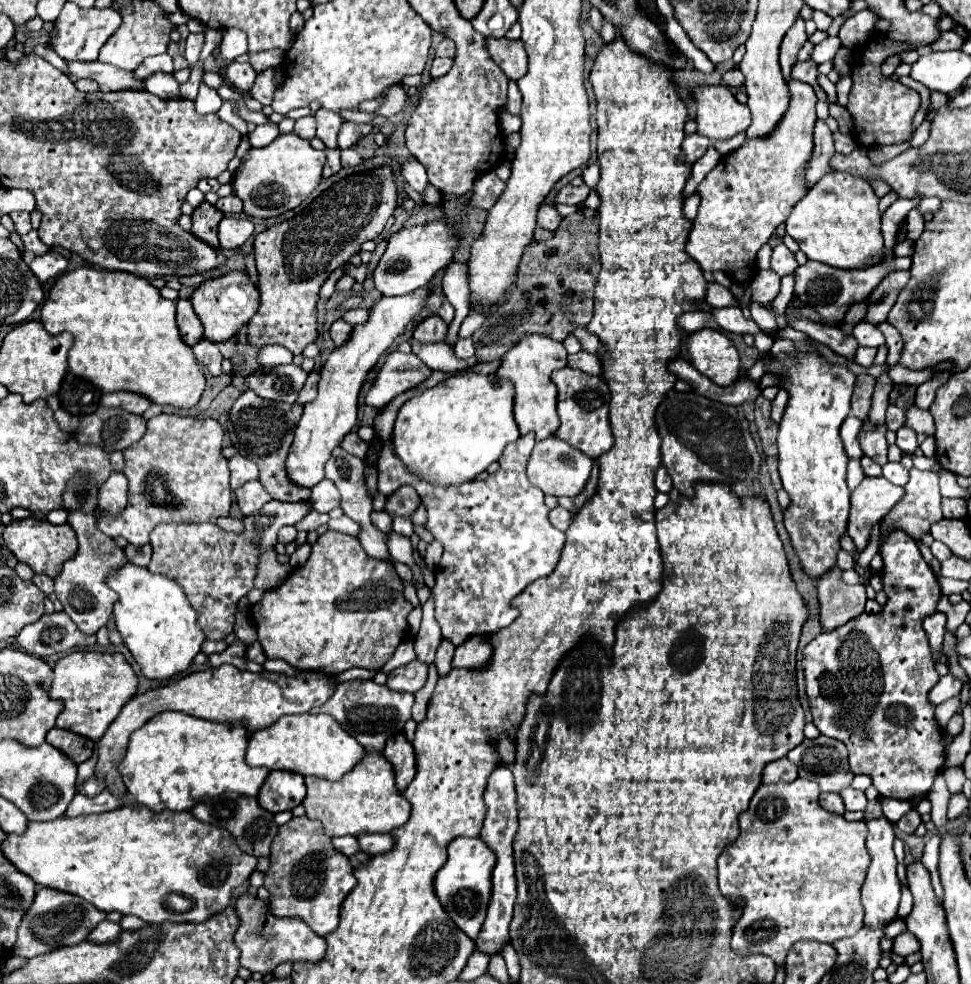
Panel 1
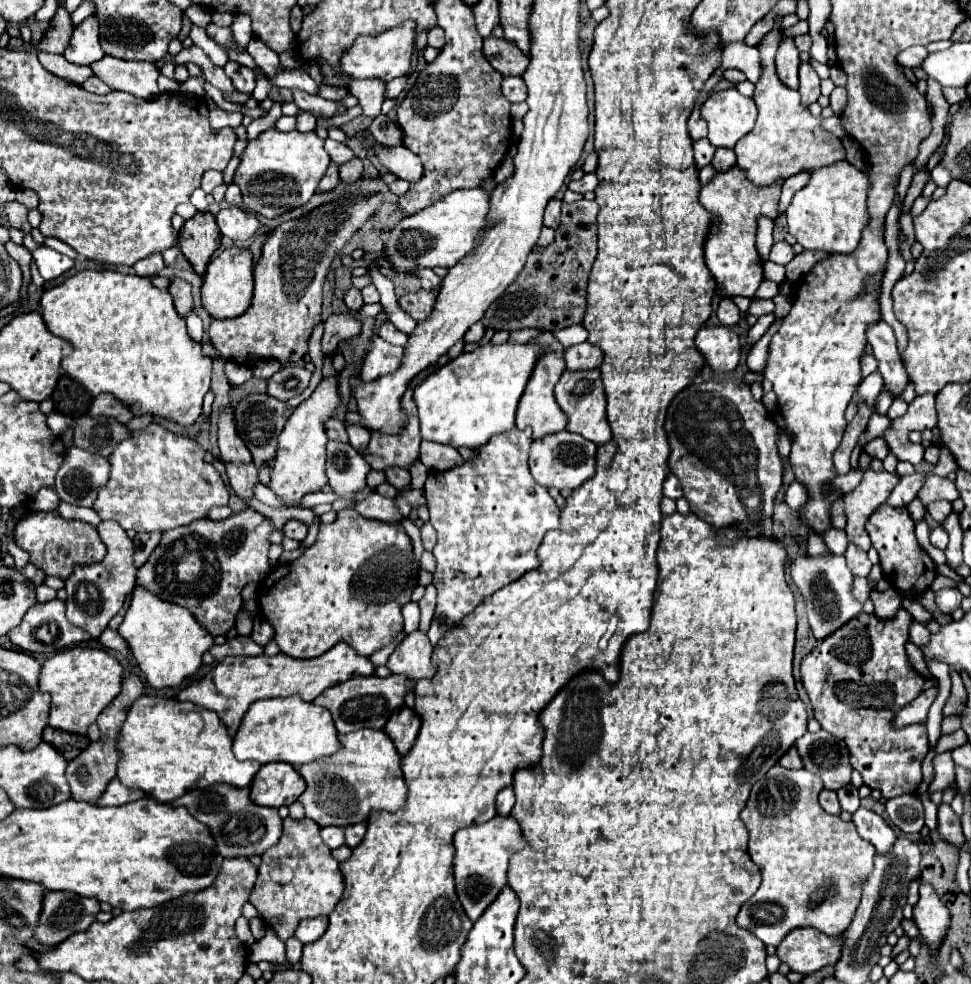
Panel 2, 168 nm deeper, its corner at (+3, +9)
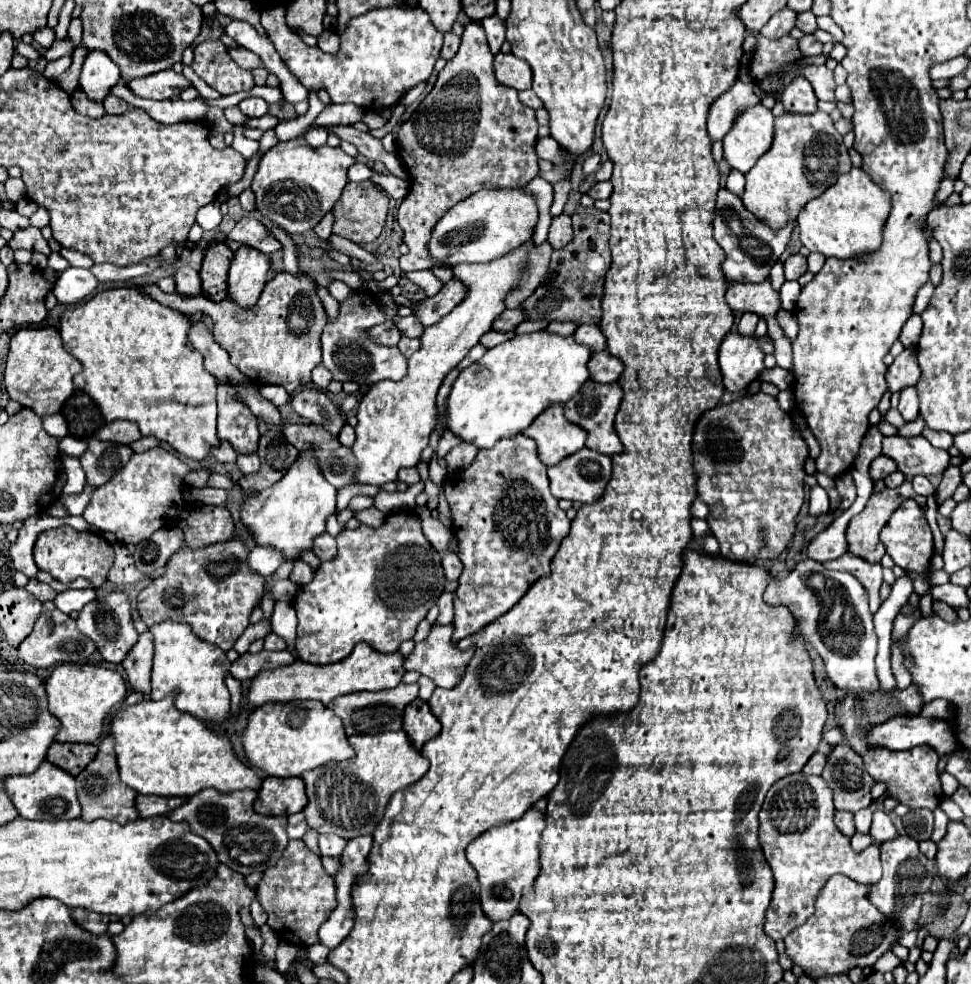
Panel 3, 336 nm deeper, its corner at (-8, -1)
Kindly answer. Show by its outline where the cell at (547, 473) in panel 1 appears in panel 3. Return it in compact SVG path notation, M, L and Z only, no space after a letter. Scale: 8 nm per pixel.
M583 447L547 469L551 493L557 499L595 503L611 477L611 457Z

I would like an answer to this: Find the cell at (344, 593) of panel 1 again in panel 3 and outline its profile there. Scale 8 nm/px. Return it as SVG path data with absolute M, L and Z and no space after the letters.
M399 511L385 517L381 527L361 525L357 529L345 529L337 535L339 555L333 561L321 563L313 581L299 587L293 607L297 611L297 641L295 651L301 661L307 663L337 663L345 659L353 647L361 641L369 643L381 653L395 653L399 645L413 639L415 627L437 597L445 589L445 573L441 565L441 555L433 549L429 539L421 531L421 521L415 511Z

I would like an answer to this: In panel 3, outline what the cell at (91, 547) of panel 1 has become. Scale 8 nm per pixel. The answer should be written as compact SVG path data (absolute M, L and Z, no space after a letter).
M113 591L105 597L85 605L79 613L77 627L83 635L87 635L89 639L95 641L103 659L109 663L115 663L115 665L123 663L123 659L127 657L127 651L131 651L131 645L135 645L137 637L139 637L133 627L133 617L131 617L131 607L129 607L127 595L121 591Z

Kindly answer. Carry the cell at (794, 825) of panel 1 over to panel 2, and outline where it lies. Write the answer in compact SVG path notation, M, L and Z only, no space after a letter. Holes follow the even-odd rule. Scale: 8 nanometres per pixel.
M774 765L762 779L758 779L752 787L750 799L740 813L750 839L748 839L748 855L758 865L762 873L762 885L758 891L742 905L736 923L742 929L754 933L764 945L778 947L780 941L798 927L814 927L826 935L840 935L852 923L856 909L860 905L860 885L864 885L868 873L874 865L876 849L870 841L864 841L856 825L852 821L842 821L838 815L828 815L820 803L818 793L822 791L822 781L814 773L806 769L784 769ZM816 891L824 891L824 899L812 907L810 897Z

